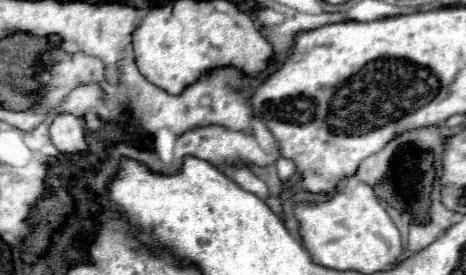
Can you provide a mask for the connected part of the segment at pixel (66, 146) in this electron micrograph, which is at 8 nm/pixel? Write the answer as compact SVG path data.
M57 113L49 127L51 141L61 153L77 153L87 151L85 143L85 123L83 119L71 113Z

